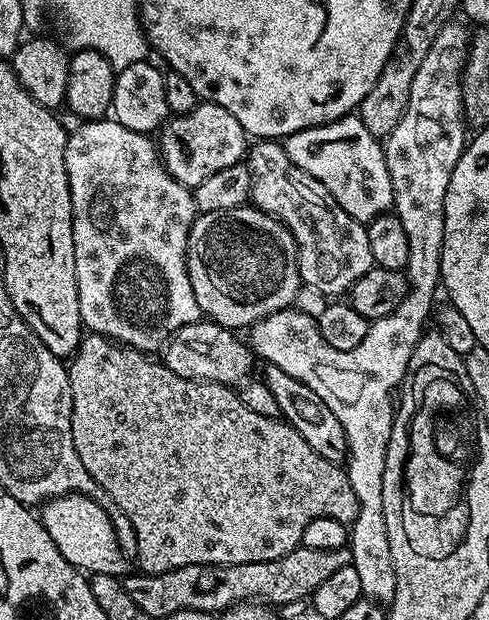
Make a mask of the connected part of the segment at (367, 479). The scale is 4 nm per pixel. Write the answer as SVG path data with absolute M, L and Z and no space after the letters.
M450 20L435 36L435 44L431 44L431 52L419 64L419 72L415 72L415 80L411 80L411 96L407 100L407 108L395 124L390 134L383 139L387 172L391 172L391 188L393 204L397 218L403 224L403 232L407 232L407 264L404 277L409 277L409 291L404 291L397 306L387 316L374 318L369 323L369 331L359 344L359 348L340 350L331 348L317 327L316 318L307 316L299 309L277 310L273 314L260 318L248 327L247 345L262 363L287 372L287 376L295 376L326 406L339 416L339 424L343 424L345 445L347 447L347 473L351 480L351 488L355 488L355 500L361 507L351 523L347 547L353 557L352 565L359 572L361 593L373 602L388 604L395 596L395 568L391 564L391 540L387 540L387 516L383 516L383 468L387 456L387 444L391 440L391 428L395 413L395 391L405 381L409 373L411 352L415 352L415 344L426 333L425 321L430 321L434 313L433 297L442 285L441 257L443 256L443 236L445 235L445 197L447 184L451 184L451 172L455 172L455 164L459 164L459 156L467 145L467 119L461 103L461 76L465 72L465 59L471 45L470 31L465 31L457 23Z

